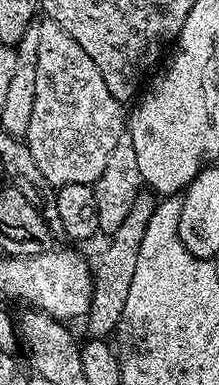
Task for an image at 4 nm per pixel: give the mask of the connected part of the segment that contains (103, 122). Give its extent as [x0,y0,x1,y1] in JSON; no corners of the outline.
[26,19,126,187]

